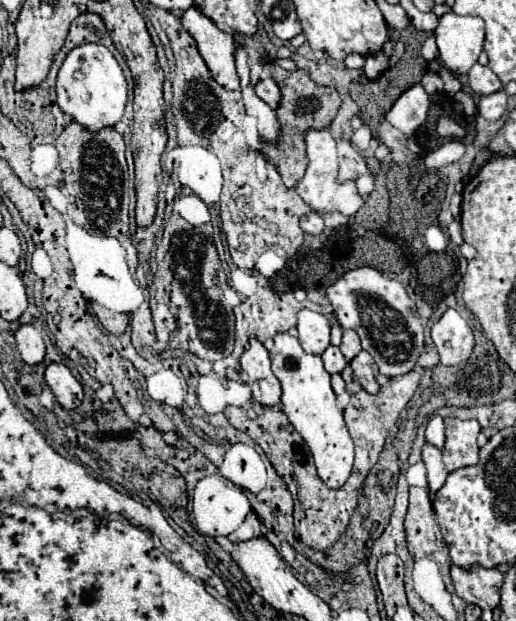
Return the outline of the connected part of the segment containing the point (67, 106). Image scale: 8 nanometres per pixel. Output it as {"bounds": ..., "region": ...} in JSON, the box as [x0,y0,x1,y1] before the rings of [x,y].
{"bounds":[56,43,126,133],"region":[[[84,43],[68,53],[58,71],[56,101],[62,113],[70,115],[72,121],[80,123],[82,129],[90,133],[96,133],[104,127],[114,127],[122,119],[126,107],[126,79],[122,67],[108,47]]]}

